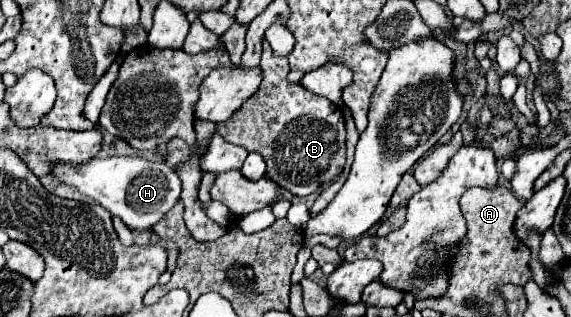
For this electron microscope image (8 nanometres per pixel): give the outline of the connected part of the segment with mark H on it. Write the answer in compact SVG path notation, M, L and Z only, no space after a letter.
M109 157L91 159L83 165L55 165L51 175L65 185L103 205L111 215L117 215L131 229L151 229L177 201L181 181L177 173L163 161L145 161L139 157Z

